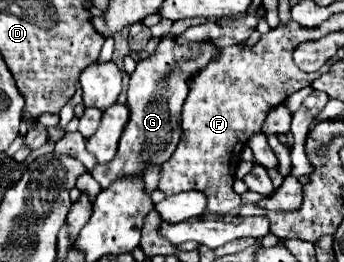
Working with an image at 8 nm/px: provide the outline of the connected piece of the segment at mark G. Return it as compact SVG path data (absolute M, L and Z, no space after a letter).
M167 33L157 43L157 49L147 59L141 59L137 63L135 73L129 81L129 93L127 93L127 105L131 109L131 119L123 131L123 137L119 141L119 151L113 157L113 161L105 165L95 165L91 169L93 179L101 183L101 187L109 187L115 179L125 175L143 175L143 171L149 165L161 165L165 163L179 139L181 139L181 109L187 99L189 87L189 75L195 75L205 63L213 61L219 47L213 47L213 43L177 43L177 35Z

